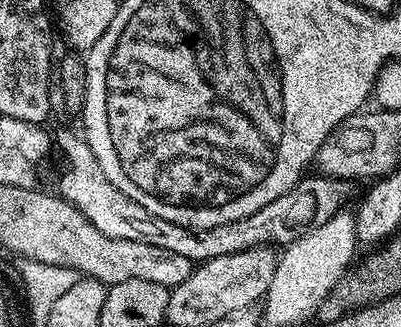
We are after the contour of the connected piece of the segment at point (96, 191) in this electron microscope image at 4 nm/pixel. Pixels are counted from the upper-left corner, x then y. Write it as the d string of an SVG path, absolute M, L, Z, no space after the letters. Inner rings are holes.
M63 130L54 135L56 147L63 149L67 163L59 174L58 197L73 204L95 228L107 236L119 240L141 240L141 244L153 244L153 248L166 248L169 252L178 252L193 264L217 260L217 256L225 256L233 252L245 252L249 248L269 246L282 248L305 236L313 228L325 224L334 214L344 209L343 201L347 198L348 183L326 176L304 176L299 183L285 196L277 196L273 204L265 204L253 216L245 216L245 220L233 220L233 224L217 224L217 228L190 230L181 224L173 224L173 220L161 220L161 216L153 216L137 200L129 200L125 192L121 192L101 172L97 164L97 156L89 148L86 137L74 134L71 130ZM79 137L79 138L78 138Z

